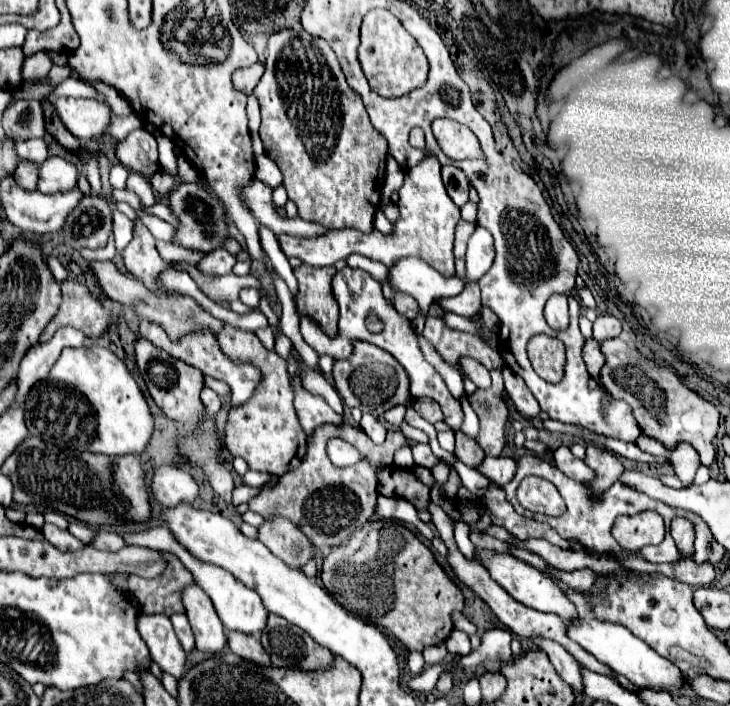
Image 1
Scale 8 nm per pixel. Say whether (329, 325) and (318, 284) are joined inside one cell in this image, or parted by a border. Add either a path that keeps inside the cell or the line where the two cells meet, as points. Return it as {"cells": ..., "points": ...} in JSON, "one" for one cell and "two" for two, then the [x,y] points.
{"cells":"one","points":[[332,315]]}

